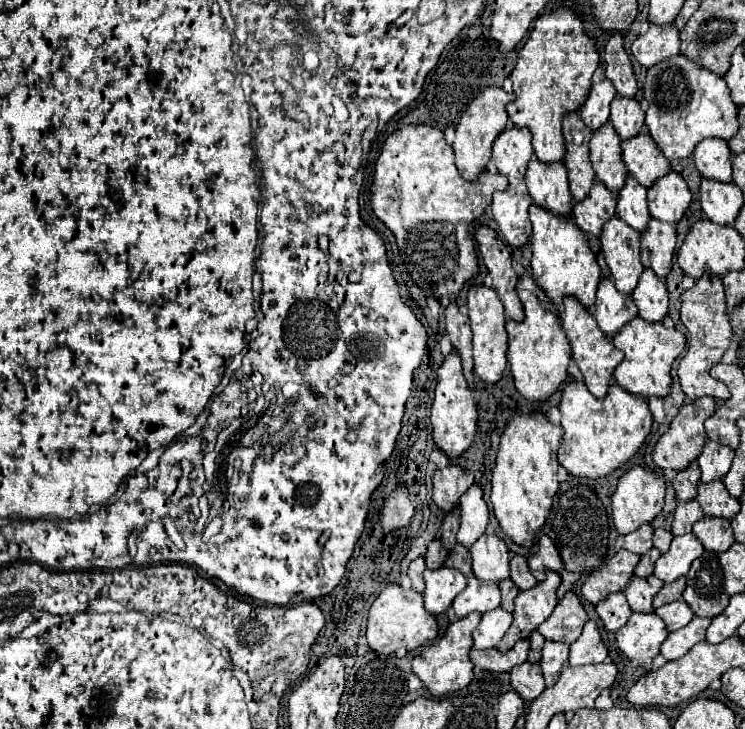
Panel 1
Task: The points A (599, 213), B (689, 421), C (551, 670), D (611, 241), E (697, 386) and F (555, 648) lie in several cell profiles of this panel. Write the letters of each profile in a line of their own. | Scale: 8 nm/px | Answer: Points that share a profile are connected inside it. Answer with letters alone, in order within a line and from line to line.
A
B
C F
D
E

